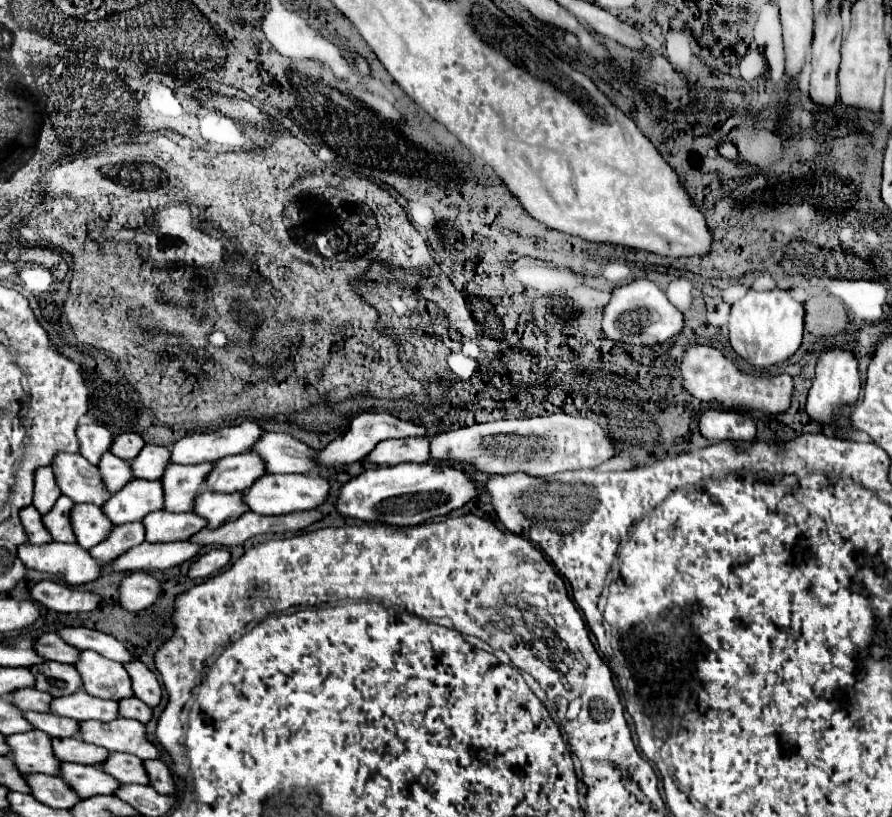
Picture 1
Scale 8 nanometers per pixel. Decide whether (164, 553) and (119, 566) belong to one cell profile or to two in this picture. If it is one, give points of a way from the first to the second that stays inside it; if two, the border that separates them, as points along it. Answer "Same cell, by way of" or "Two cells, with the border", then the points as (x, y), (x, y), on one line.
Same cell, by way of (142, 559)

